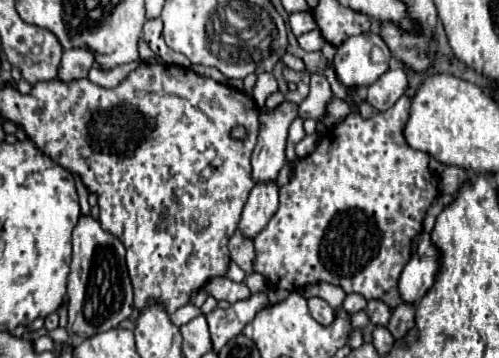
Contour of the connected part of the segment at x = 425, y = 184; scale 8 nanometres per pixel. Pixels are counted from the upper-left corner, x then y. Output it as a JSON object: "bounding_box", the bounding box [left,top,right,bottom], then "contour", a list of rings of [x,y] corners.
{"bounding_box":[254,96,439,308],"contour":[[[408,96],[372,118],[362,118],[360,112],[352,110],[344,122],[322,136],[312,154],[298,160],[290,182],[280,188],[280,208],[254,238],[256,272],[264,274],[272,286],[290,292],[306,284],[330,282],[342,286],[346,294],[358,292],[366,300],[382,300],[390,308],[402,302],[398,278],[410,260],[410,244],[422,232],[426,212],[438,196],[439,182],[428,168],[428,154],[414,150],[404,138],[408,116]]]}

